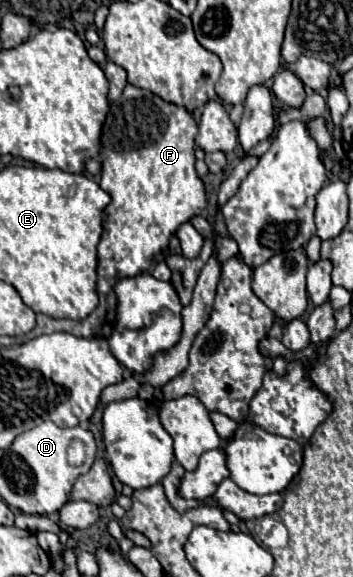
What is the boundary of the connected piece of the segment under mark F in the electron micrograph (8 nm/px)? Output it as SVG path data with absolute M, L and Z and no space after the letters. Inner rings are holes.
M126 85L118 101L110 103L110 113L102 131L102 181L100 187L112 197L104 209L104 233L98 245L98 295L100 305L84 321L50 319L38 315L36 337L64 331L76 337L110 337L116 321L114 285L124 277L136 277L150 267L154 255L168 251L170 237L180 225L206 209L206 189L196 173L194 139L198 123L194 115L174 103L162 101L152 91Z

